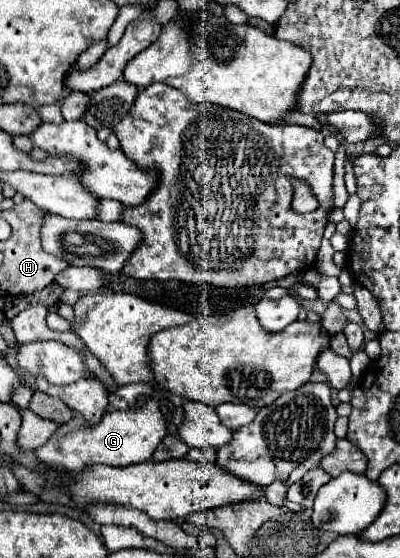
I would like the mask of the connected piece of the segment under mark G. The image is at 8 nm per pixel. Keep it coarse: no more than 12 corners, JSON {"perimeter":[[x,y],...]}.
{"perimeter":[[159,399],[63,423],[35,455],[75,473],[149,461]]}

